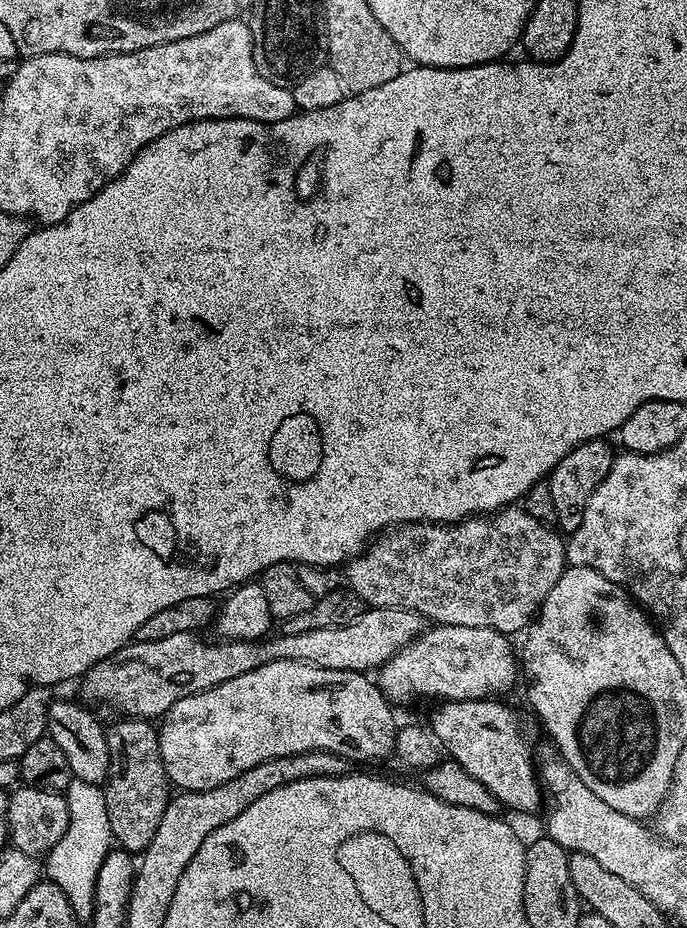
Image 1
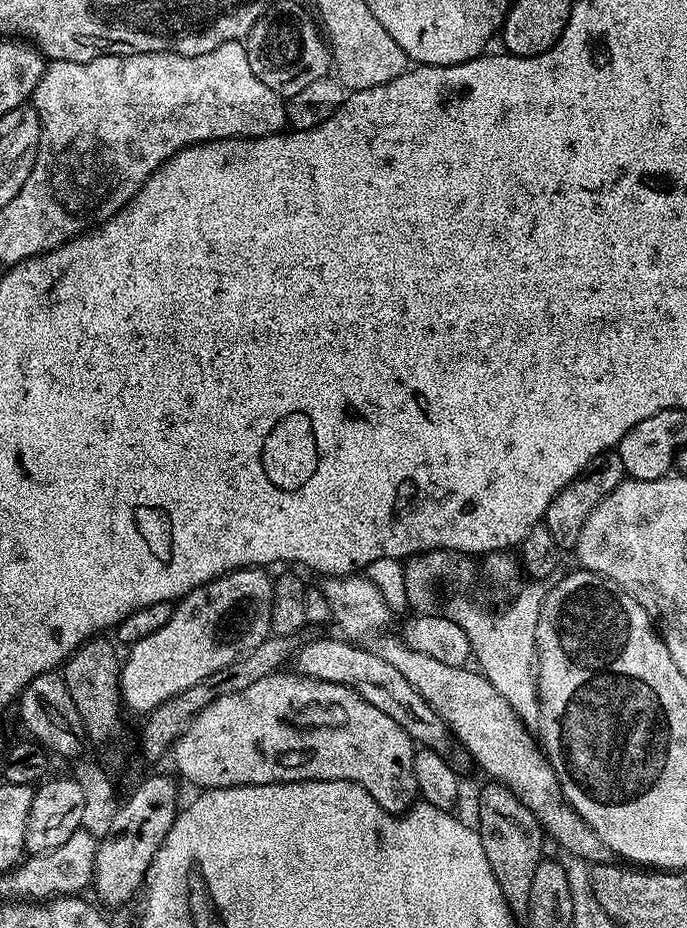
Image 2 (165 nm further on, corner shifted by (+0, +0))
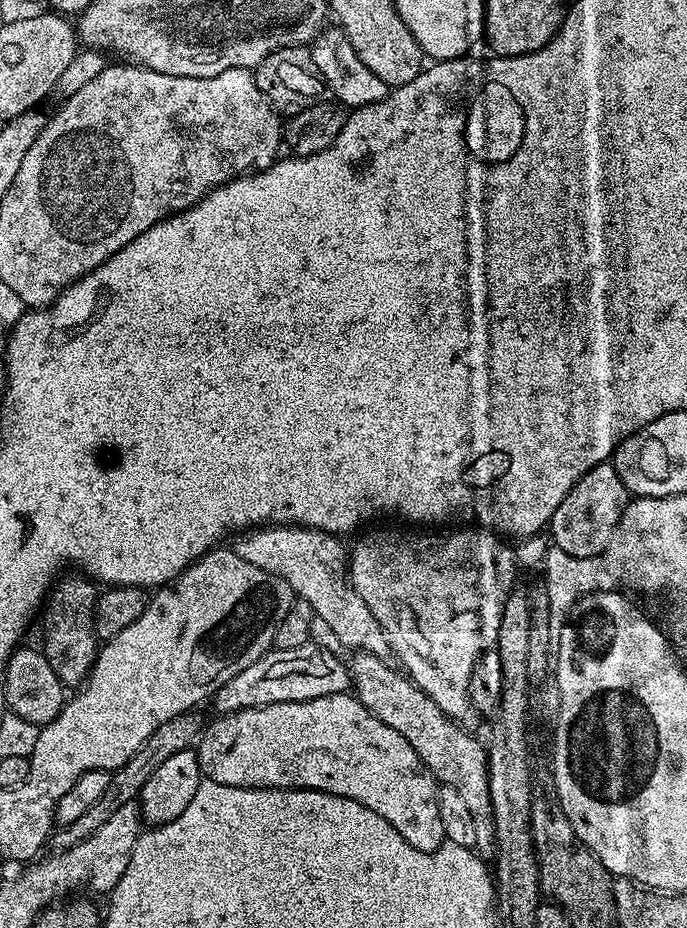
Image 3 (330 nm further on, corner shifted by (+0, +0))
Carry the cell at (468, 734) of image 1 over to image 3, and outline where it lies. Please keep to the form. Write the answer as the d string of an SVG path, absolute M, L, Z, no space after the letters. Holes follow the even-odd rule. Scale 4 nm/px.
M314 643L294 646L294 650L282 650L273 647L265 652L258 662L250 662L246 670L234 674L226 686L222 686L211 697L220 714L241 712L247 708L265 708L271 704L282 702L306 702L323 696L333 696L339 692L348 692L352 683L352 675L348 672L348 664L340 661L341 657L330 650L322 650Z

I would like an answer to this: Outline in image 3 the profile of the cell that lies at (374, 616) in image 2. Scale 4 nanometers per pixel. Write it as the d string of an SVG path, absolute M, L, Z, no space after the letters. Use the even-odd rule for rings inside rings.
M257 526L237 535L235 540L238 558L246 558L246 562L258 566L258 570L282 578L299 599L310 602L316 616L338 634L345 649L383 658L389 655L388 639L382 626L378 626L374 614L370 614L370 606L352 589L348 579L348 556L346 548L340 545L341 537L303 526Z

